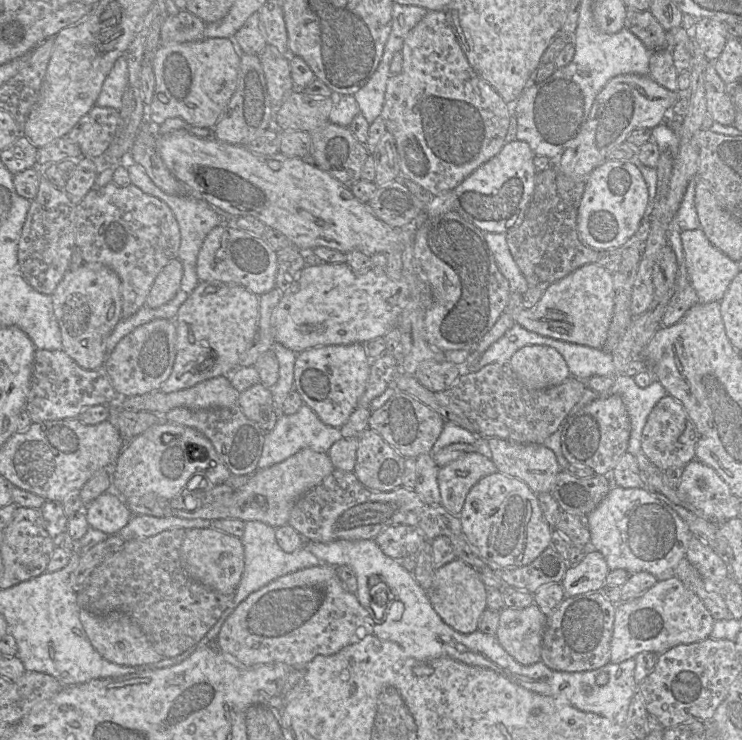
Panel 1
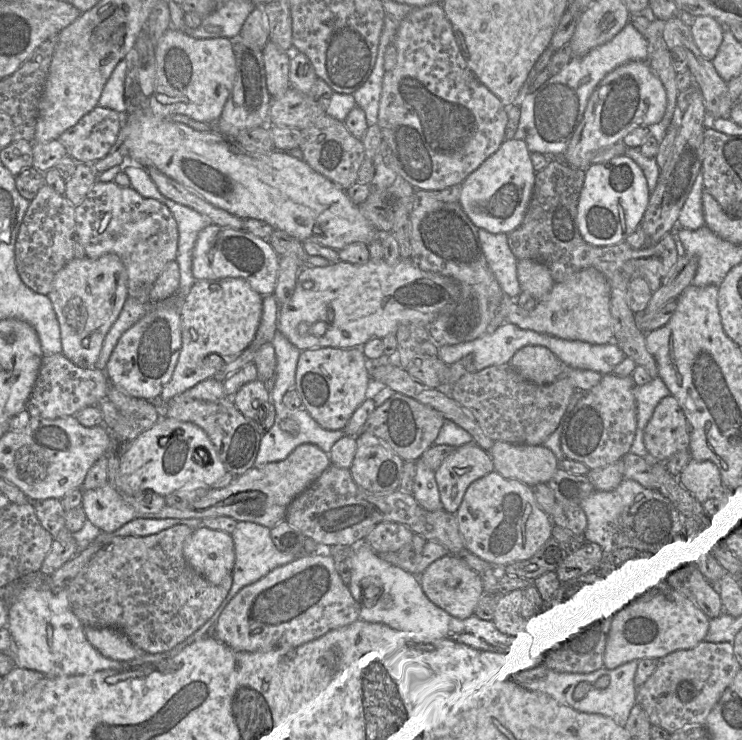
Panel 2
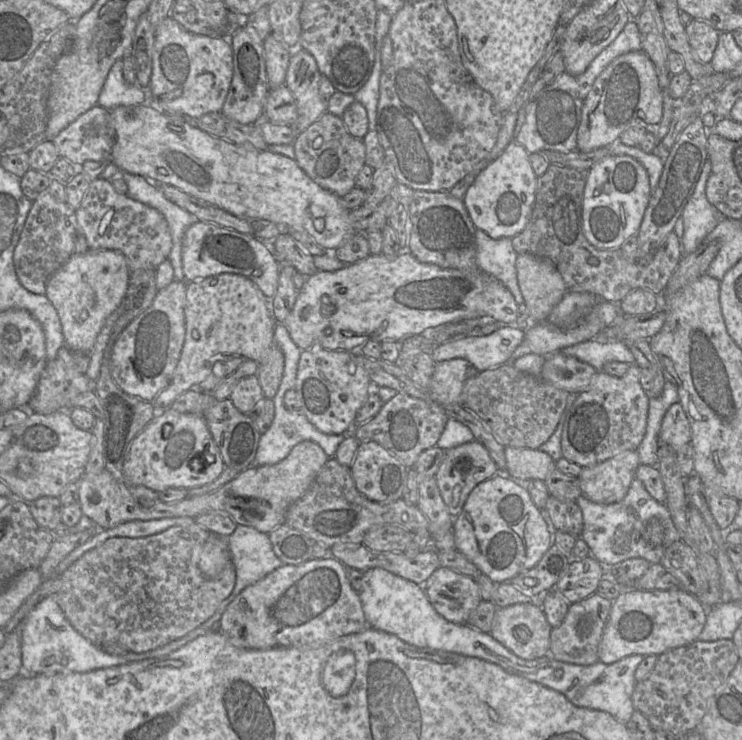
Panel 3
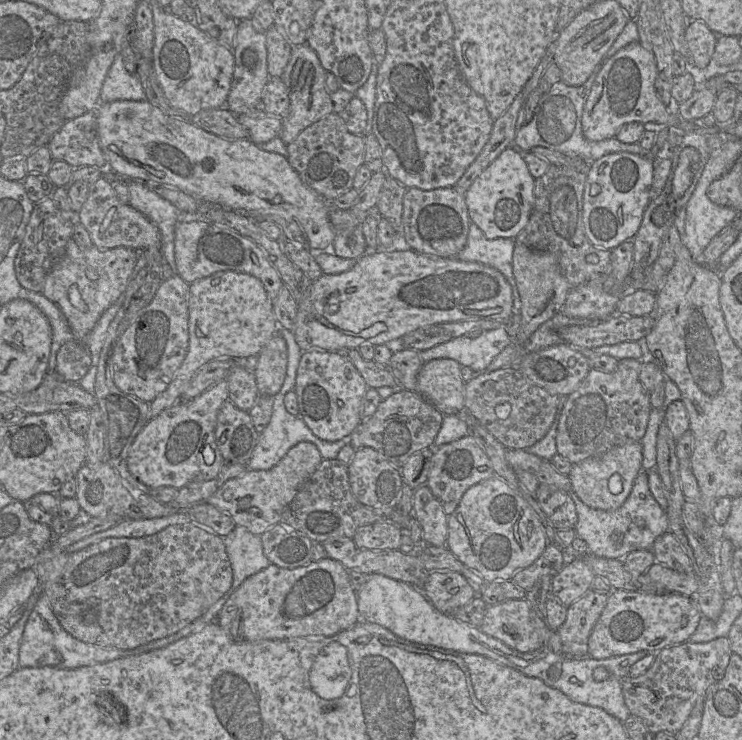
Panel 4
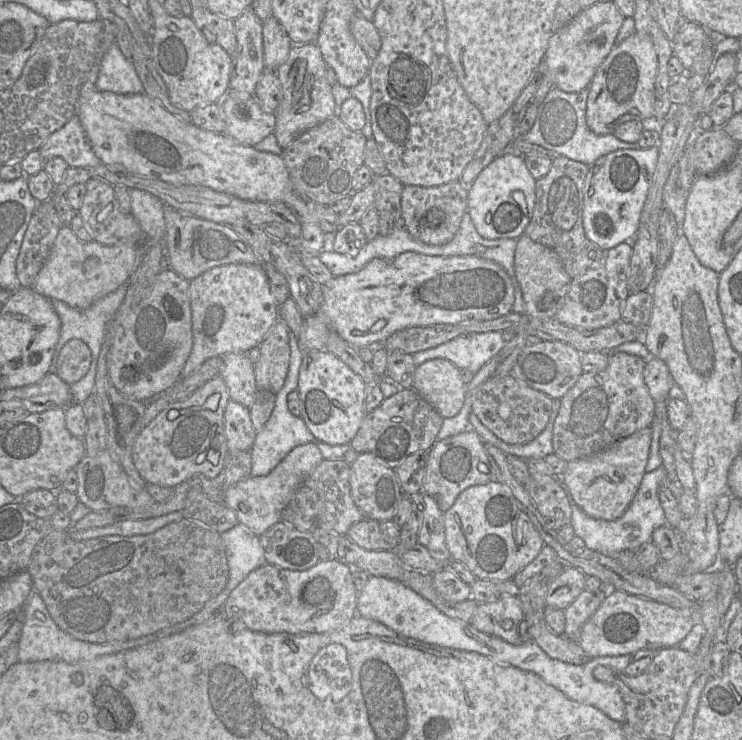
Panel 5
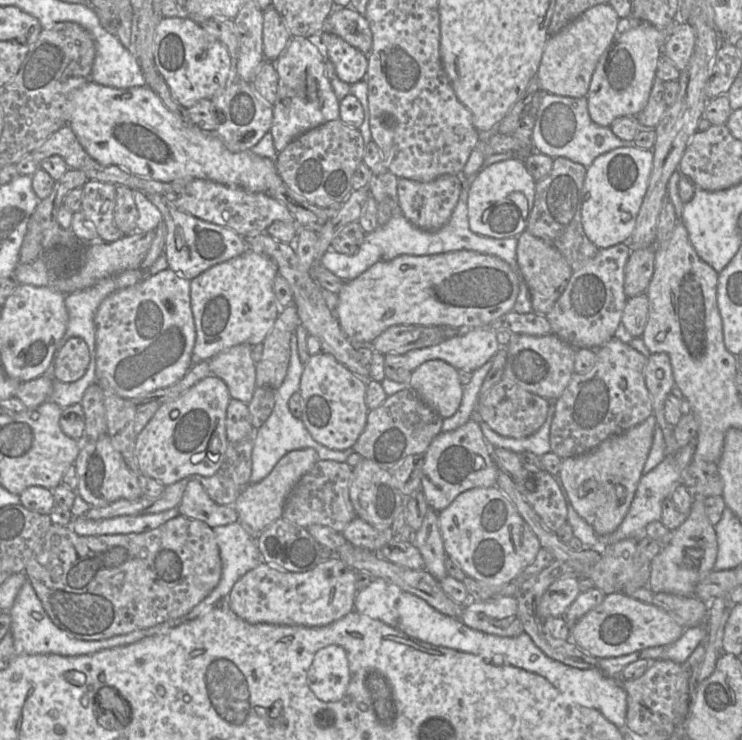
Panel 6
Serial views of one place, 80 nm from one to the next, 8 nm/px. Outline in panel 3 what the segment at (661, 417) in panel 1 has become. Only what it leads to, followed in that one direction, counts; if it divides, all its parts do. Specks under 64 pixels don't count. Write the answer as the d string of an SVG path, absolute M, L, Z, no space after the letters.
M679 402L673 403L662 418L659 445L666 444L678 451L690 441L691 428L687 416Z

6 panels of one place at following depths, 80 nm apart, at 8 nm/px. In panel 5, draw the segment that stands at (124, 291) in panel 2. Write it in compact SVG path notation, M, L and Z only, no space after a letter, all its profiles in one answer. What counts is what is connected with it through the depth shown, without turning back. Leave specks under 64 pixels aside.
M64 225L55 239L51 252L37 274L34 289L39 294L86 309L96 300L127 283L142 254L142 242L103 245L95 240L81 241L69 225Z

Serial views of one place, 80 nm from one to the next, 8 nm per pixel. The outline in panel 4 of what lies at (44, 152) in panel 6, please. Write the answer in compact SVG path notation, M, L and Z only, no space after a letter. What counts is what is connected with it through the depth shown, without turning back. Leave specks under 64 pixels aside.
M96 110L67 120L47 146L53 160L63 160L74 169L82 166L108 168L100 145Z

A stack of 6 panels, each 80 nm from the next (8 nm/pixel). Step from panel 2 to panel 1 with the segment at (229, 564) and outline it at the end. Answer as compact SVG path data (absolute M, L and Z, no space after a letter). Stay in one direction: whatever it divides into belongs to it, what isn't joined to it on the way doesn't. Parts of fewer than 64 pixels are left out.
M214 528L186 530L180 548L183 569L195 581L223 594L235 594L244 571L244 547L241 539Z

